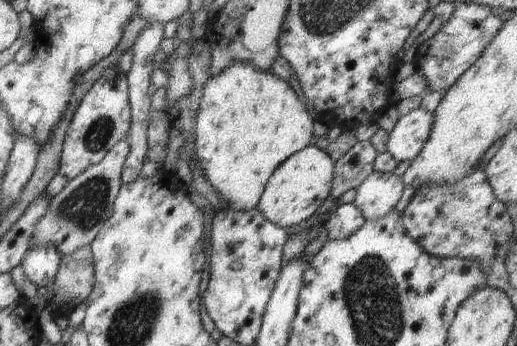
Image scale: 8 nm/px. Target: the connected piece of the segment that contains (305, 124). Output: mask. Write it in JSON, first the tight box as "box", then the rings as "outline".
{"box":[194,61,315,211],"outline":[[[232,61],[224,71],[211,75],[202,87],[198,107],[194,129],[196,160],[210,183],[211,192],[220,195],[233,211],[257,208],[272,173],[312,141],[315,121],[289,82],[272,71],[262,71],[250,65],[248,61]]]}

